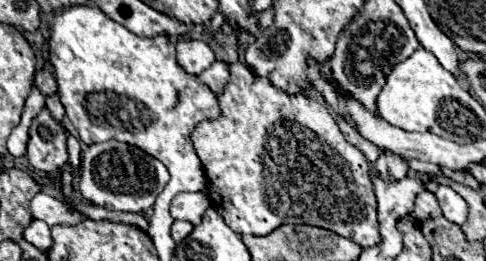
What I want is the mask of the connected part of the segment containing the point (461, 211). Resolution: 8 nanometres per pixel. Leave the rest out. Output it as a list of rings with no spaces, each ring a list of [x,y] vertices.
[[[439,184],[435,196],[437,196],[439,206],[443,210],[443,216],[447,220],[451,220],[455,224],[463,224],[467,220],[467,204],[465,204],[465,200],[453,188]]]

